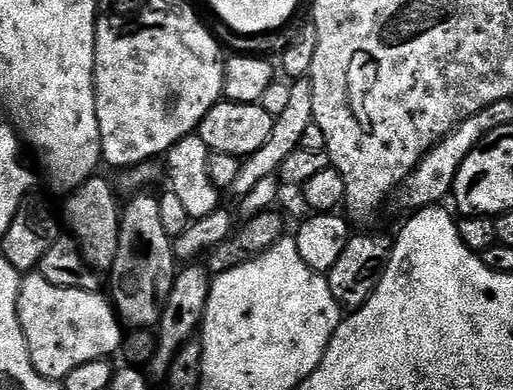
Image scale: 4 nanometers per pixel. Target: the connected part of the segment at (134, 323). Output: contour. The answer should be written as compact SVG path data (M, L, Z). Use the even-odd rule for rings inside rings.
M152 194L133 195L132 201L123 205L118 250L110 273L110 299L116 315L132 330L152 330L159 325L164 303L178 271L178 261L172 253L173 237L166 234L160 221L157 197L148 195Z

